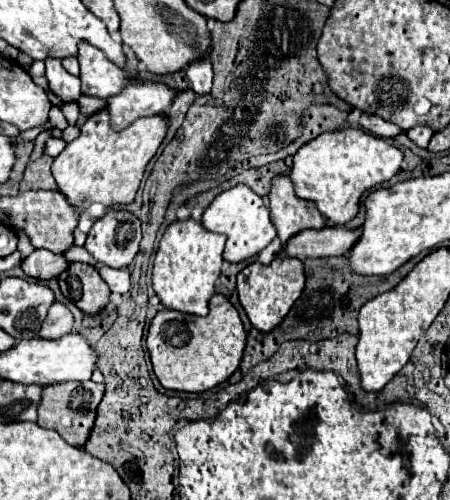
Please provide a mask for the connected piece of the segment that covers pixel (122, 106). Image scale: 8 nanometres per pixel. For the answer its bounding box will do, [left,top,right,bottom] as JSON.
[106,82,176,132]

